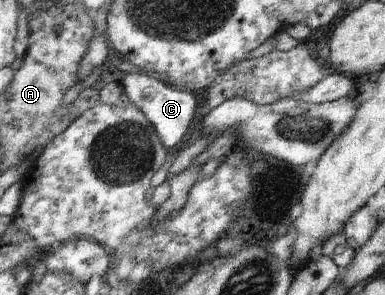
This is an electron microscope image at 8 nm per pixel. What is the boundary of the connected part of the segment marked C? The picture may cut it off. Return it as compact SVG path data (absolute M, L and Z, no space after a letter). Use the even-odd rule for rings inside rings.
M121 72L121 74L121 86L123 86L126 96L145 113L145 116L148 116L157 129L163 144L167 148L179 146L179 142L183 140L183 136L187 134L187 130L195 118L195 110L197 110L195 94L168 85L165 81L148 76L147 73Z

